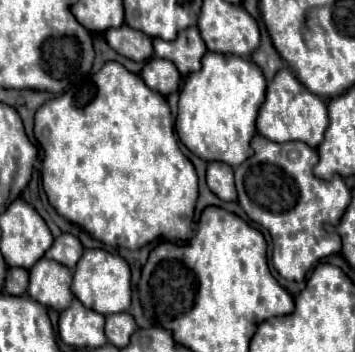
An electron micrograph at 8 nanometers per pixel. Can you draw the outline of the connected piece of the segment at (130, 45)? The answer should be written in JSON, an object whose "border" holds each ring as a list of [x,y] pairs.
{"border":[[[123,24],[121,28],[109,28],[105,32],[105,38],[115,52],[119,52],[119,54],[123,54],[131,60],[141,62],[141,60],[147,60],[153,54],[151,38],[145,36],[139,30],[129,28],[127,24]]]}

